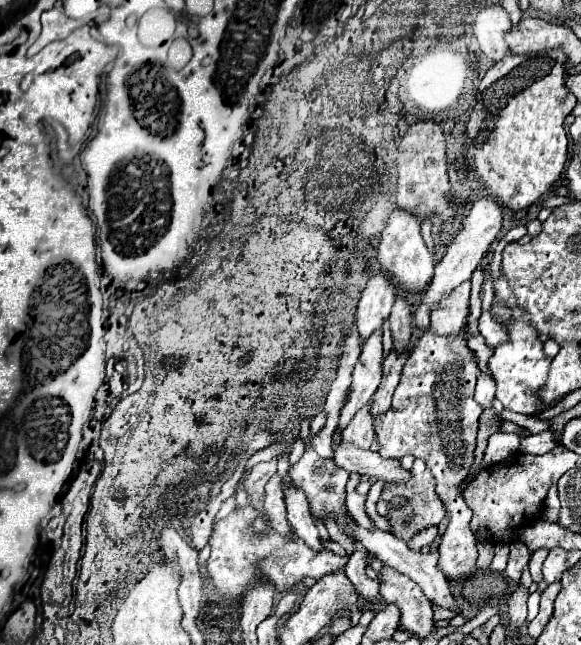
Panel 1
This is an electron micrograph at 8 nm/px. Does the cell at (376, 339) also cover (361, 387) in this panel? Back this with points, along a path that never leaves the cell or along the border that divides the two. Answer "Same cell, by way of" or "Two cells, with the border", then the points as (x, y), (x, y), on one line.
Same cell, by way of (364, 381)

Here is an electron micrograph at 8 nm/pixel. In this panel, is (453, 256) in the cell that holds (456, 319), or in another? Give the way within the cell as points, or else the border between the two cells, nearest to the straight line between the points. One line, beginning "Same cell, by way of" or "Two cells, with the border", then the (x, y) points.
Two cells, with the border (429, 330), (431, 316), (438, 303), (443, 301), (443, 298), (448, 298), (449, 294), (456, 287), (471, 280)

